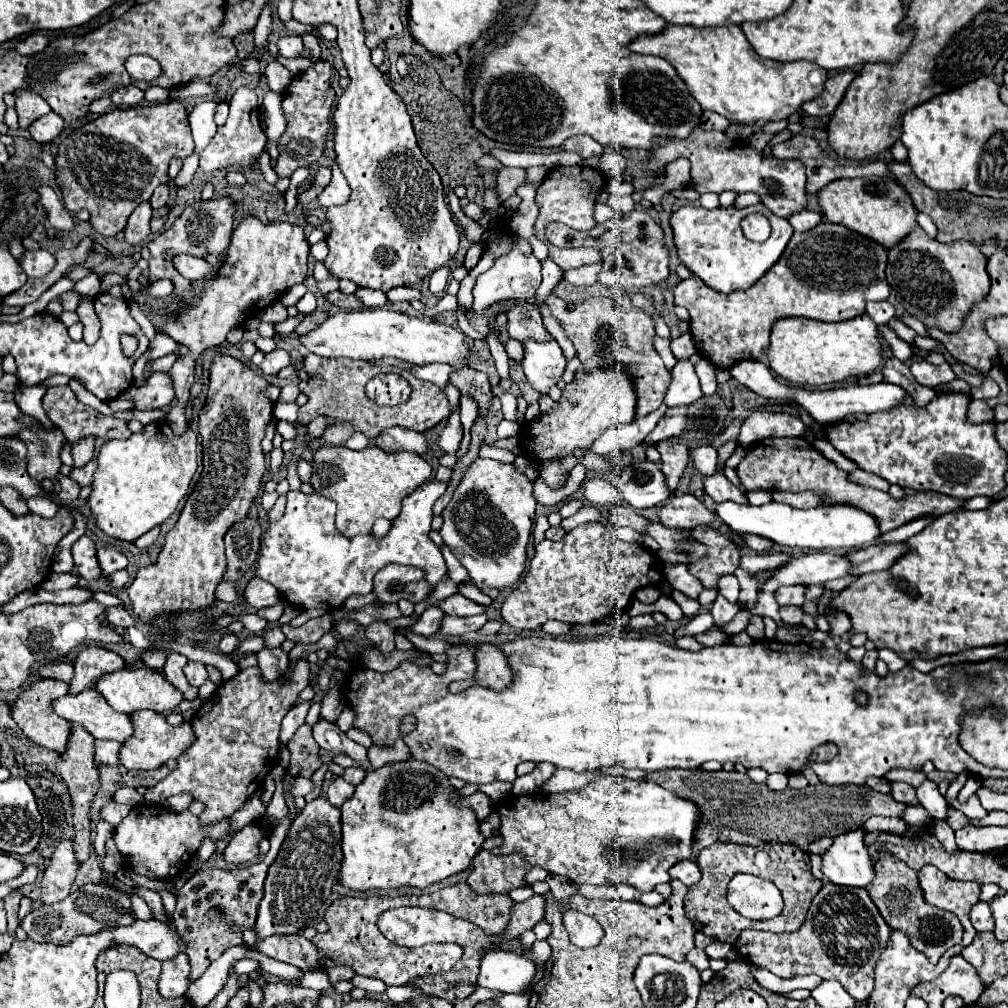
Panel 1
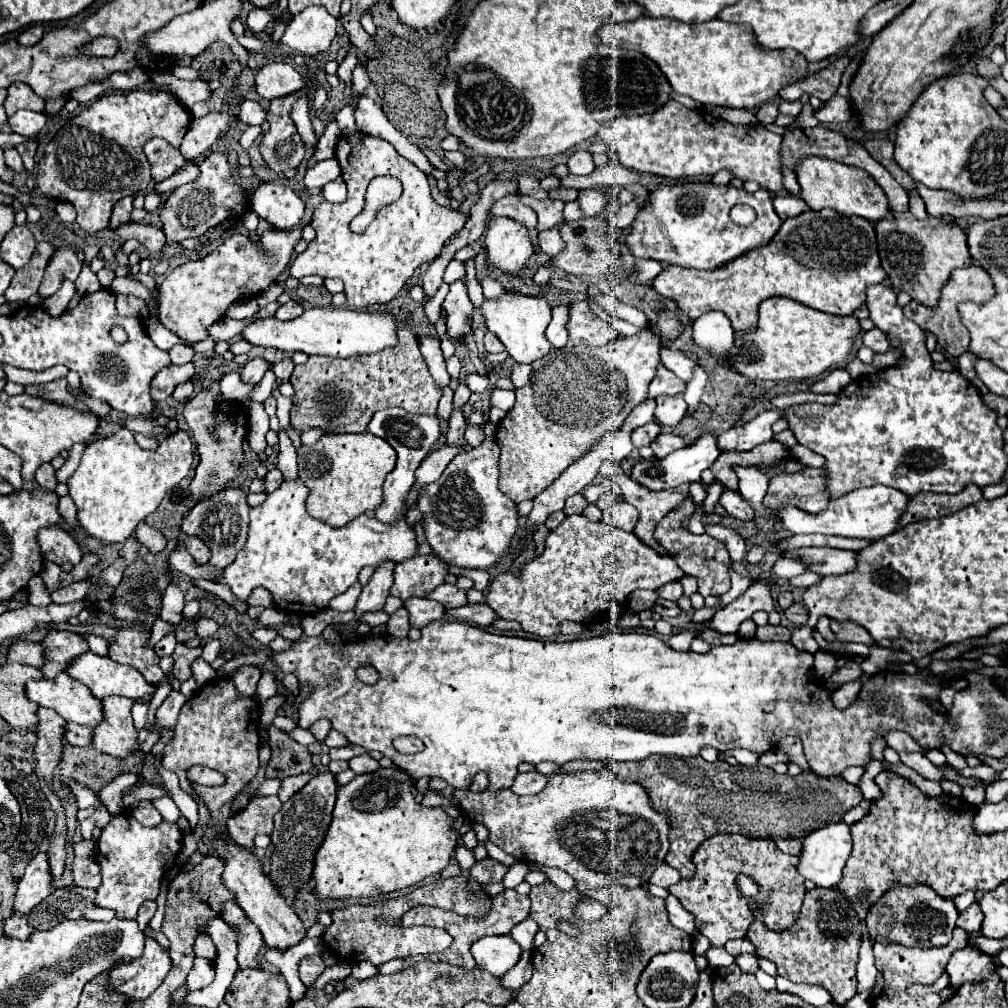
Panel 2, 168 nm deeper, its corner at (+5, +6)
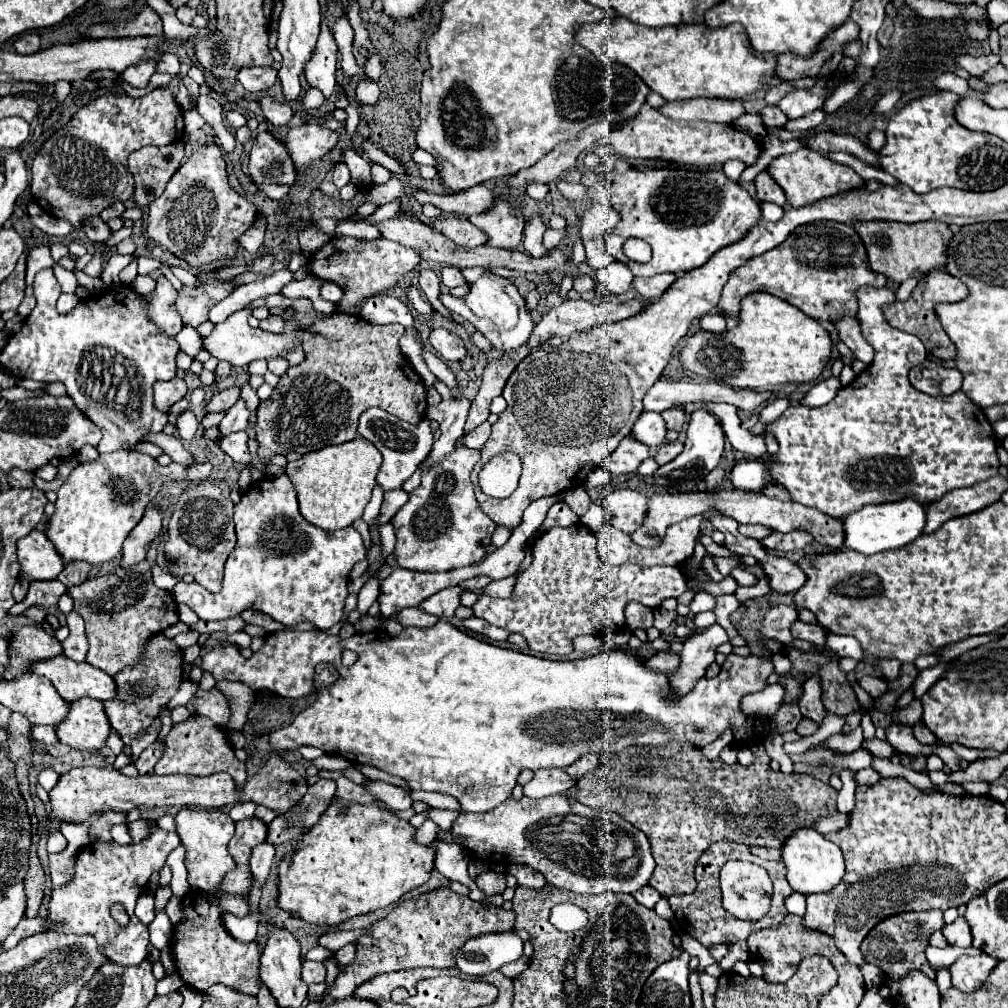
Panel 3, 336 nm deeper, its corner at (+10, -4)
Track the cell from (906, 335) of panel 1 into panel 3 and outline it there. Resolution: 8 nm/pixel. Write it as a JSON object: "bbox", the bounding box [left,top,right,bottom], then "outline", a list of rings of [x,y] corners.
{"bbox":[766,286,1000,518],"outline":[[[862,286],[856,290],[856,298],[856,318],[864,340],[876,352],[874,360],[852,380],[852,384],[840,388],[828,404],[820,408],[790,406],[778,420],[766,426],[766,432],[776,436],[780,444],[780,450],[773,454],[776,464],[772,468],[772,479],[775,483],[786,486],[794,502],[816,508],[832,518],[842,518],[864,504],[898,502],[906,498],[920,504],[936,502],[950,490],[998,476],[1000,460],[996,454],[996,436],[984,410],[968,400],[962,390],[950,396],[930,396],[908,382],[908,370],[914,368],[914,364],[920,364],[920,360],[926,360],[926,348],[918,336],[896,330],[886,322],[884,306],[894,302],[894,290]]]}

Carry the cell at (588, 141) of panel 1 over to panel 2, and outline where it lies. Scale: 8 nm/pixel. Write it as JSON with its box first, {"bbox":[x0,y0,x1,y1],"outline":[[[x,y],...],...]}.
{"bbox":[567,150,595,176],"outline":[[[579,150],[579,152],[571,154],[571,158],[569,158],[569,162],[567,162],[567,168],[569,168],[569,172],[571,172],[571,174],[587,176],[587,174],[595,168],[595,164],[593,164],[593,158],[591,158],[591,154],[589,154],[589,152]]]}

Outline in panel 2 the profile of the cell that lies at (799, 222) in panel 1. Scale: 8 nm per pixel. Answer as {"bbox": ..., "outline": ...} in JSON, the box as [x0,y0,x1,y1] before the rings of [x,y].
{"bbox":[773,194,807,220],"outline":[[[777,194],[773,198],[773,206],[781,220],[795,218],[797,214],[805,212],[805,208],[807,208],[807,204],[799,196],[791,196],[791,194]]]}

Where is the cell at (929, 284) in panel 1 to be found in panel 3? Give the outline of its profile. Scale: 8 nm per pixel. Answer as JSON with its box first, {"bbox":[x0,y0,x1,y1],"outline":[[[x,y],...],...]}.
{"bbox":[854,220,952,284],"outline":[[[860,220],[854,222],[856,232],[860,234],[868,260],[872,258],[872,268],[884,274],[894,284],[902,284],[904,280],[912,278],[914,274],[928,274],[932,270],[944,270],[946,266],[946,252],[952,240],[952,230],[944,222],[916,222],[916,224],[902,224],[902,222],[884,222],[884,220]]]}

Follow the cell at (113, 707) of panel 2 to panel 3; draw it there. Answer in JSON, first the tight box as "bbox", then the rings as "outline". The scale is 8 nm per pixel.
{"bbox":[56,700,112,752],"outline":[[[74,700],[64,724],[56,726],[60,742],[76,750],[98,752],[104,748],[112,726],[98,700]]]}

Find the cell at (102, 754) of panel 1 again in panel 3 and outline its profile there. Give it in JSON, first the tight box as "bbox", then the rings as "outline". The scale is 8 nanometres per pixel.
{"bbox":[32,726,58,744],"outline":[[[34,726],[32,728],[32,738],[44,744],[58,744],[58,736],[56,736],[56,728],[54,726]]]}

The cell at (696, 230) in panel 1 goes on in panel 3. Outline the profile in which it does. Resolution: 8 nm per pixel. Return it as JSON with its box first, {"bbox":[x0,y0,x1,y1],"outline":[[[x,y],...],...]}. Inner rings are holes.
{"bbox":[606,160,762,276],"outline":[[[618,160],[612,170],[608,172],[612,178],[612,188],[616,190],[616,196],[610,196],[610,202],[614,210],[620,212],[622,222],[612,228],[606,234],[606,250],[610,256],[622,264],[626,264],[634,276],[656,276],[662,272],[682,274],[690,272],[694,268],[704,266],[720,248],[726,248],[738,240],[742,240],[750,228],[754,228],[762,220],[760,202],[752,198],[742,186],[736,182],[730,182],[722,170],[690,170],[690,168],[628,168],[624,160]],[[628,238],[640,238],[650,244],[652,248],[652,260],[646,264],[632,262],[624,258],[622,244]]]}

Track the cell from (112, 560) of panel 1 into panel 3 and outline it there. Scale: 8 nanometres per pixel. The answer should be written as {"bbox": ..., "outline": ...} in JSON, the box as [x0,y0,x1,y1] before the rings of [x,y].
{"bbox":[24,580,66,608],"outline":[[[34,580],[30,582],[30,590],[24,598],[24,606],[40,606],[50,608],[58,604],[58,598],[66,592],[66,586],[62,586],[58,580]]]}

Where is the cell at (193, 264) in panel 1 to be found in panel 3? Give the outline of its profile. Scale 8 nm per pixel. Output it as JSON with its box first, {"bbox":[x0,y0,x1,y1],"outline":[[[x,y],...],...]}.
{"bbox":[84,218,114,244],"outline":[[[96,218],[96,220],[88,220],[88,224],[84,224],[84,234],[92,240],[92,242],[100,242],[100,244],[106,244],[110,240],[110,236],[114,234],[110,230],[110,226],[102,220],[102,218]]]}

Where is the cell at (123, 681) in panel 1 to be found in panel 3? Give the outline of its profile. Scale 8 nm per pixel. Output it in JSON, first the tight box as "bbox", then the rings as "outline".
{"bbox":[32,656,116,702],"outline":[[[66,656],[36,662],[32,672],[52,680],[60,696],[68,702],[94,698],[100,702],[116,698],[116,680],[86,662],[74,662]]]}

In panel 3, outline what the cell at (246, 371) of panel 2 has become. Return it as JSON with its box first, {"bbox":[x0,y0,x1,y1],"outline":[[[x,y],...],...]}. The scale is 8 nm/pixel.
{"bbox":[208,386,240,412],"outline":[[[230,386],[226,390],[216,392],[210,402],[208,402],[208,410],[216,412],[216,410],[228,410],[232,404],[236,404],[240,400],[240,388],[238,386]]]}

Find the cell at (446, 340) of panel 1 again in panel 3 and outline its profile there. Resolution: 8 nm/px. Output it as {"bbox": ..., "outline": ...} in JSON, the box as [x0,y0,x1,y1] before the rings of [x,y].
{"bbox":[204,308,314,366],"outline":[[[244,308],[240,312],[234,312],[232,316],[228,316],[224,322],[220,322],[214,332],[204,338],[204,348],[218,360],[226,360],[232,366],[248,366],[252,360],[270,360],[270,358],[278,358],[278,356],[286,356],[288,352],[292,352],[296,346],[302,346],[306,338],[312,338],[314,334],[308,328],[298,328],[294,332],[286,332],[286,334],[274,334],[274,332],[264,332],[260,328],[250,328],[248,326],[248,318],[252,316],[250,308]]]}

